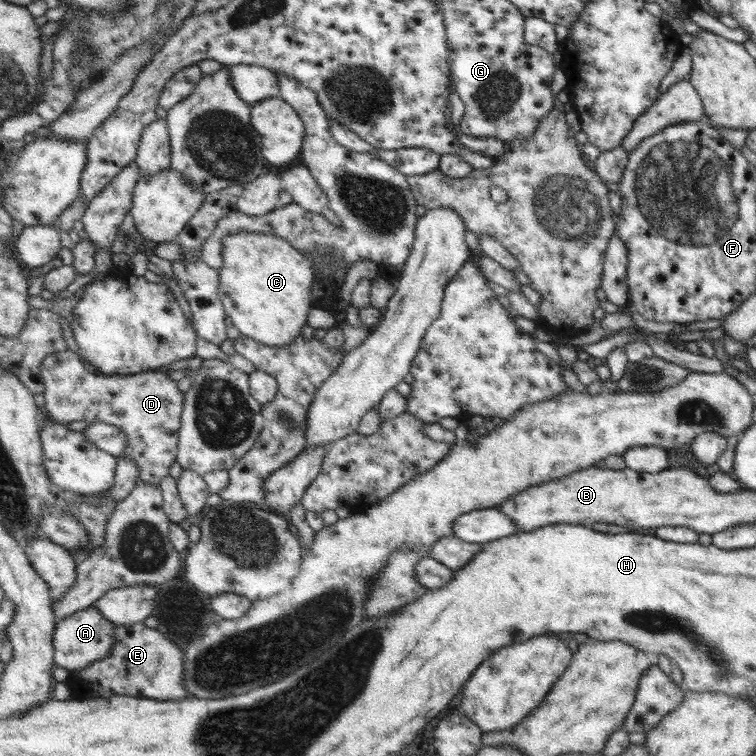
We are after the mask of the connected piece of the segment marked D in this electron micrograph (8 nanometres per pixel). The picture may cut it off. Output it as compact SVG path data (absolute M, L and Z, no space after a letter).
M65 349L61 353L50 355L44 360L39 373L45 384L44 407L55 423L70 423L84 421L91 423L106 423L117 427L129 436L128 447L122 456L134 460L140 470L140 481L157 485L163 482L169 474L171 466L178 462L178 445L180 443L181 418L184 412L185 393L179 390L177 382L171 380L167 373L148 371L133 375L94 375L89 372L89 366L81 361L81 354Z

